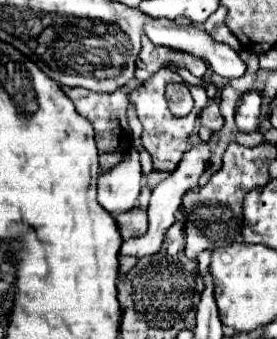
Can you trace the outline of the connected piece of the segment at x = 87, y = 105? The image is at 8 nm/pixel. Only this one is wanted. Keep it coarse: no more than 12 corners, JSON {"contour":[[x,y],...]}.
{"contour":[[132,78],[113,96],[63,88],[95,126],[103,172],[131,146],[125,110]]}

